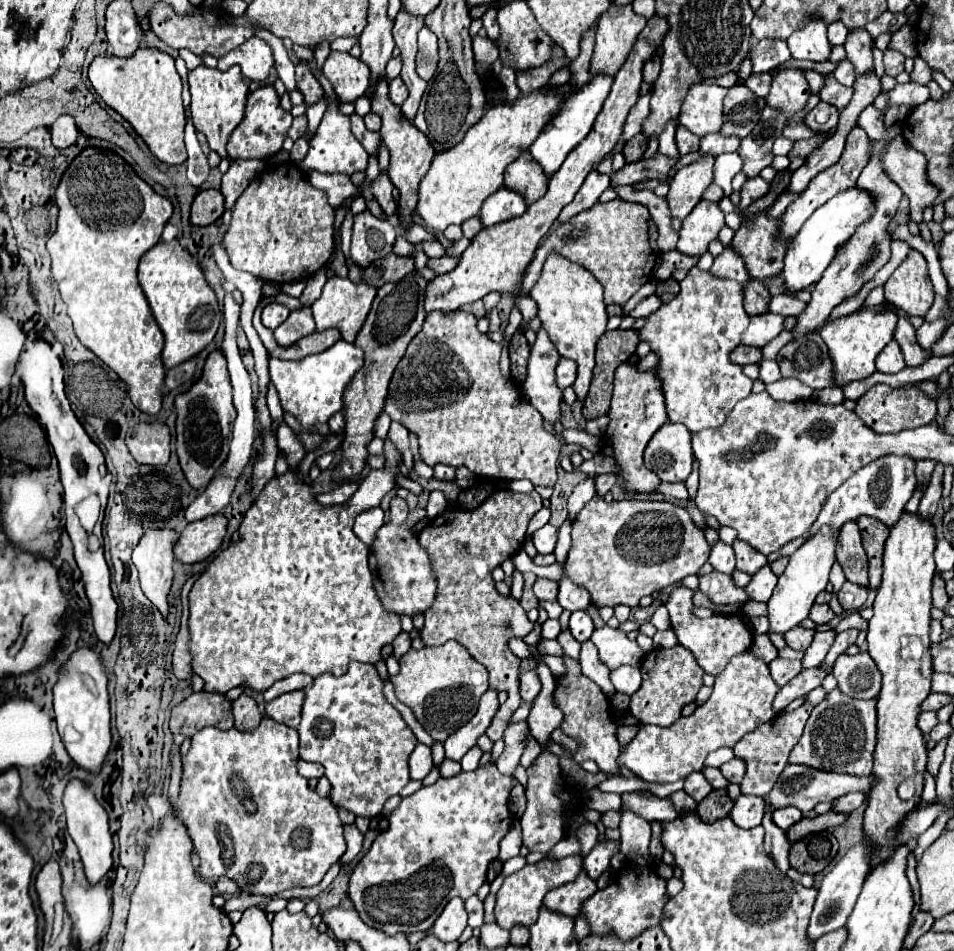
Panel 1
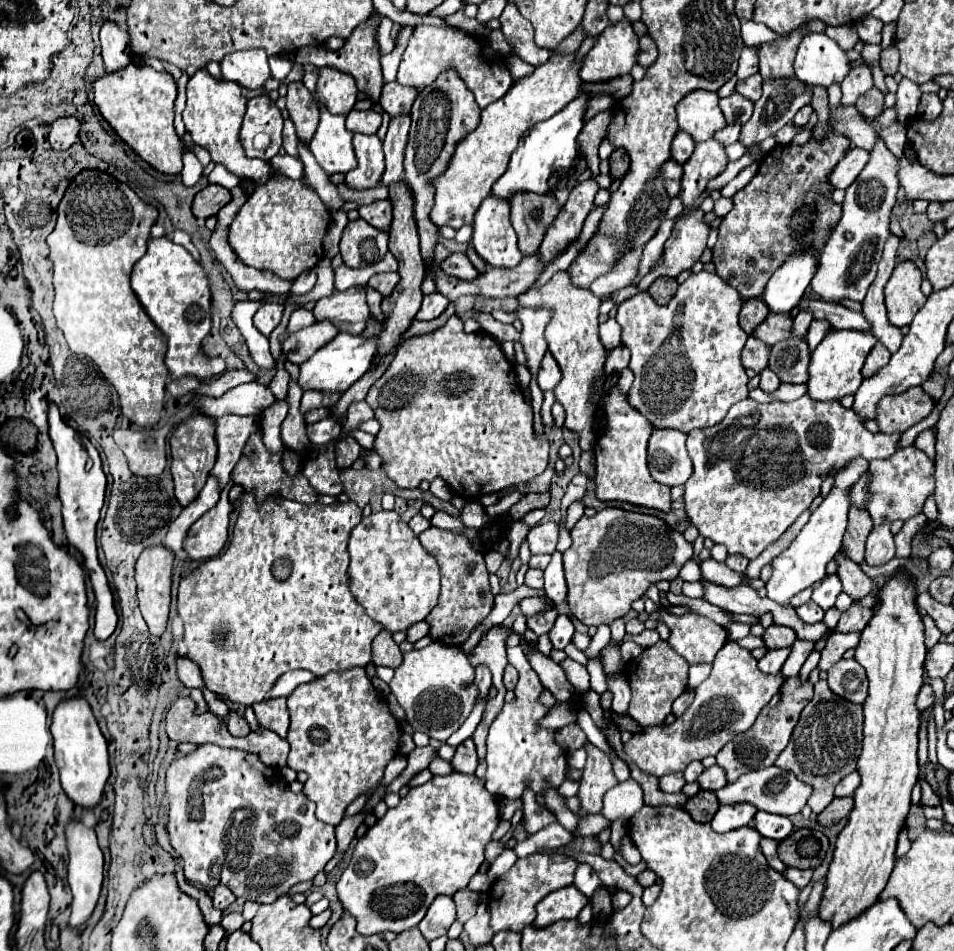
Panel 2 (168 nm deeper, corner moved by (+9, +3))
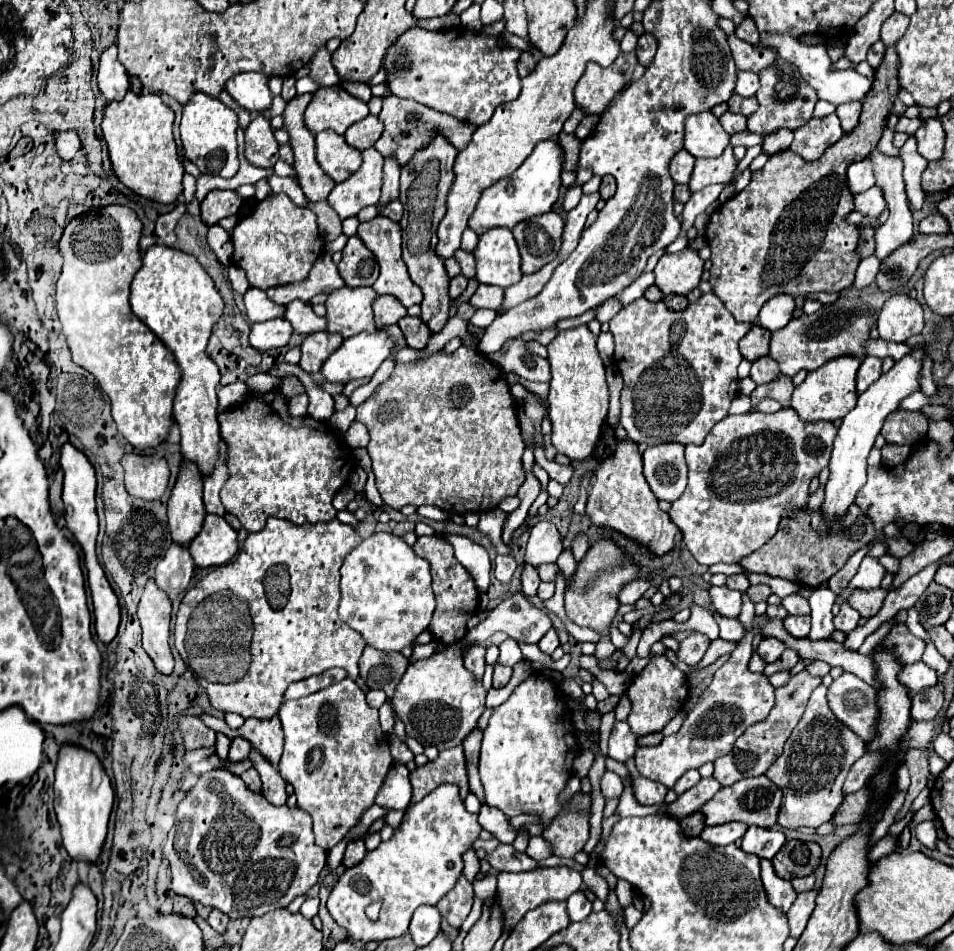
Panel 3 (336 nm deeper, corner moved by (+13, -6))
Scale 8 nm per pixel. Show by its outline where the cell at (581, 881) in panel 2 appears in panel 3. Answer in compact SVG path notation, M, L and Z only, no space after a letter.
M574 892L570 898L568 898L568 914L570 914L570 920L572 922L580 922L584 920L588 914L592 912L592 902L584 896L584 892Z

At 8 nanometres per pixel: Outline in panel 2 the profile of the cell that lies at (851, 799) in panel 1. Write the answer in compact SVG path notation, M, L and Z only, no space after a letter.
M852 771L850 775L846 775L836 785L836 797L850 797L850 795L854 795L854 791L856 791L858 785L860 785L860 775L858 775L858 771Z

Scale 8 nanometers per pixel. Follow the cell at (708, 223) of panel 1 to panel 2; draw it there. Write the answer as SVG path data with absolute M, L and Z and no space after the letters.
M700 209L692 211L688 217L680 219L674 225L670 239L664 245L662 261L638 283L640 291L646 291L658 277L678 277L682 271L692 269L696 261L700 261L710 227L702 221L704 213Z

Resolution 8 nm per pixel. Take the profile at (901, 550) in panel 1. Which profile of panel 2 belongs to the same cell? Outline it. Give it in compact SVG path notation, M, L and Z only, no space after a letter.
M898 571L894 579L880 593L880 605L874 607L874 617L868 627L862 631L860 643L856 647L854 659L866 669L870 679L870 693L864 703L864 745L858 757L858 771L862 775L862 783L854 795L854 809L848 815L848 823L838 835L834 857L826 875L824 899L820 903L820 919L830 921L832 929L856 919L856 915L864 913L872 903L878 901L880 891L886 887L886 881L894 867L894 849L900 829L906 823L906 815L910 809L910 791L918 779L918 729L920 729L920 711L916 709L916 695L924 683L924 625L916 609L916 591L914 581Z

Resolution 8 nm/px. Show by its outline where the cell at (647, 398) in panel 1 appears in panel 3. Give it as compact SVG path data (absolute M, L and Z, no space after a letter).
M628 436L618 440L614 454L600 462L592 478L592 488L588 492L586 514L598 526L614 528L642 544L648 544L652 554L656 556L662 556L674 548L678 528L670 520L670 516L660 510L658 498L654 496L642 474L642 454L638 450L638 444Z

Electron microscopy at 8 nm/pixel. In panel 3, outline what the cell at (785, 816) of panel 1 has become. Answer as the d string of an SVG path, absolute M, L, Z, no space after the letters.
M750 826L742 838L742 850L748 854L756 854L758 858L770 860L782 848L784 842L786 842L786 836L782 832Z

